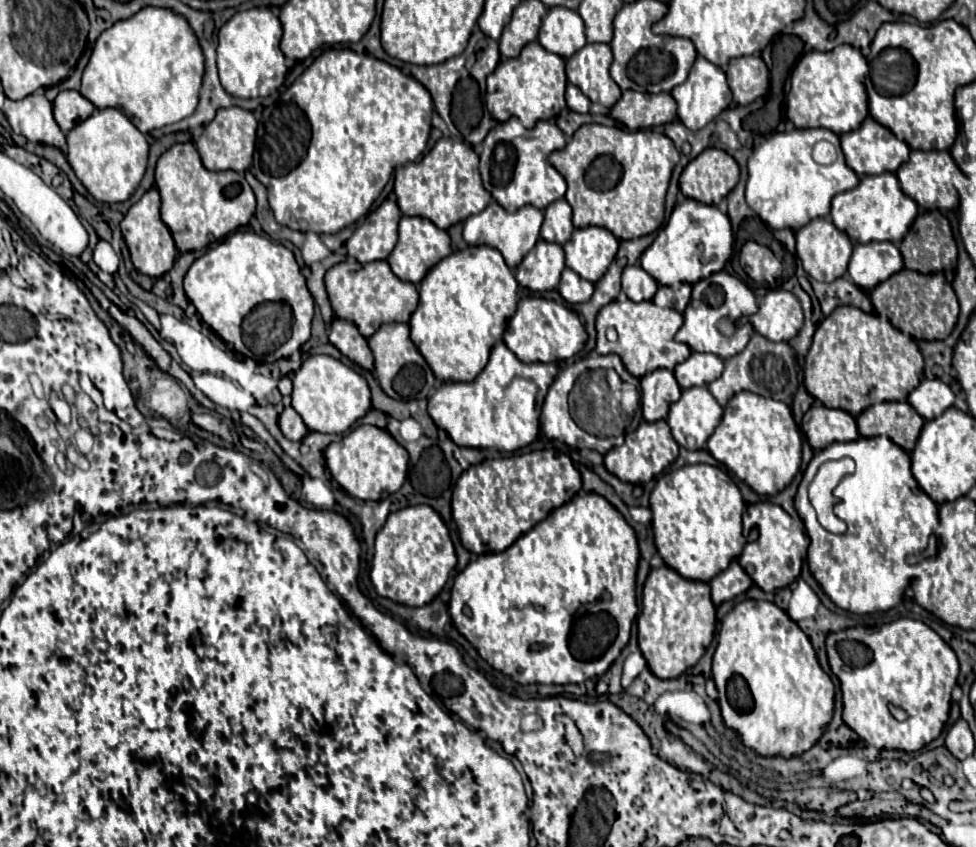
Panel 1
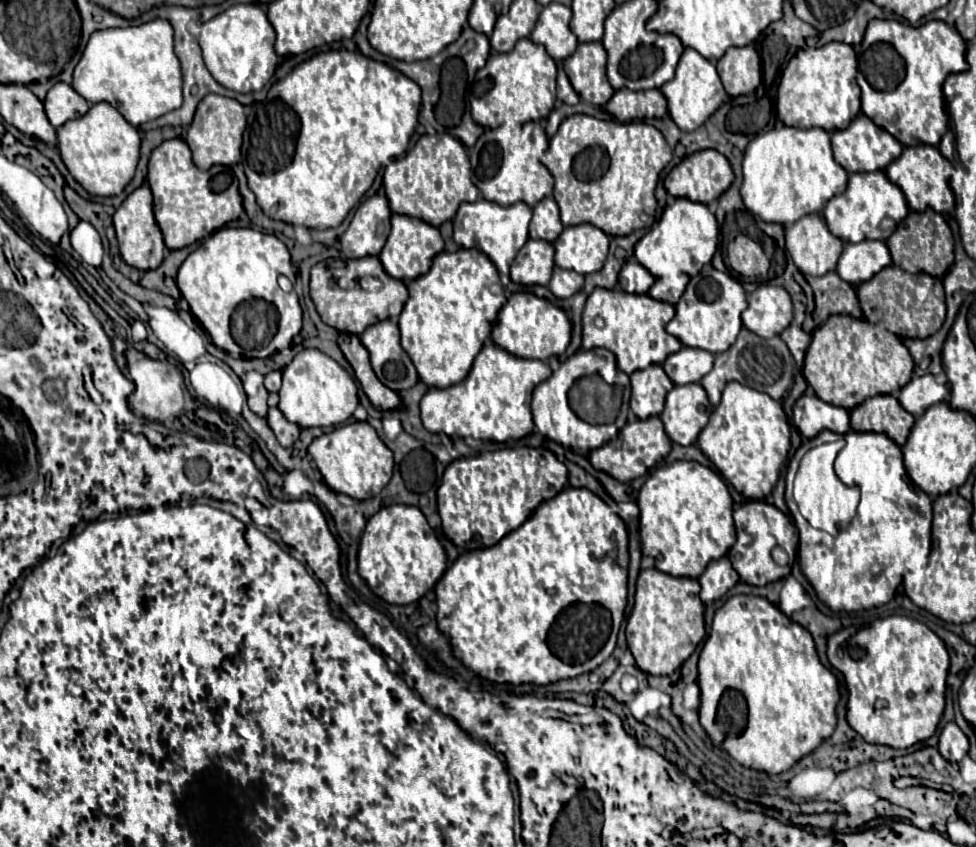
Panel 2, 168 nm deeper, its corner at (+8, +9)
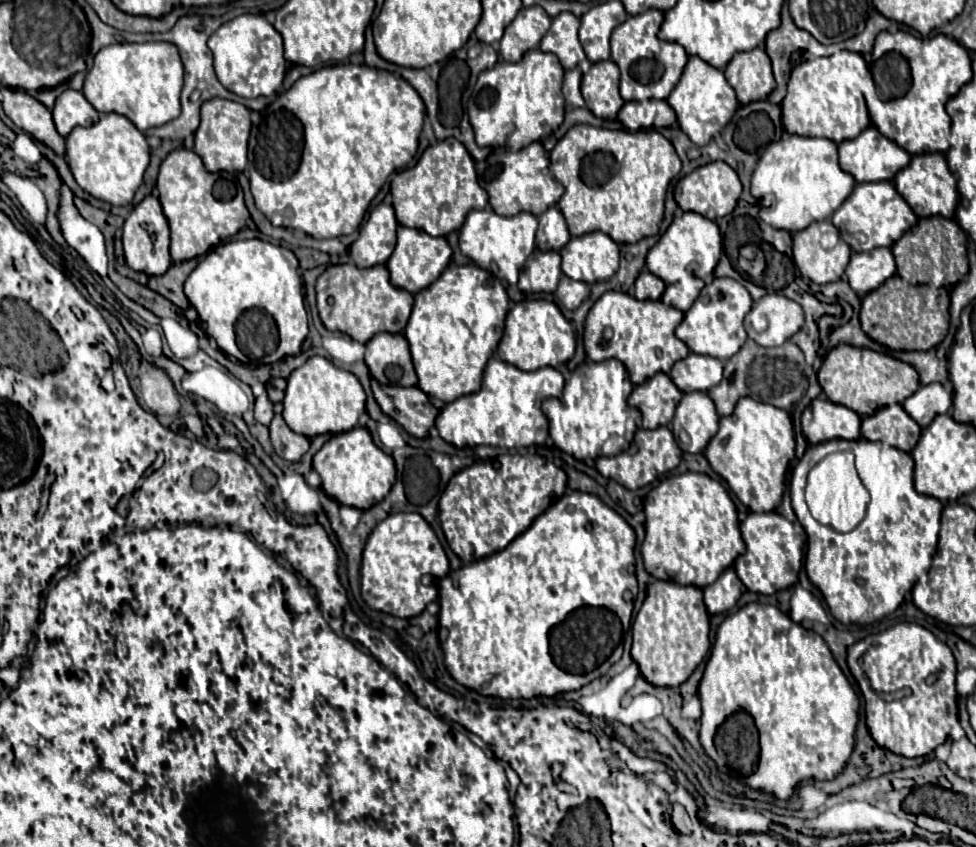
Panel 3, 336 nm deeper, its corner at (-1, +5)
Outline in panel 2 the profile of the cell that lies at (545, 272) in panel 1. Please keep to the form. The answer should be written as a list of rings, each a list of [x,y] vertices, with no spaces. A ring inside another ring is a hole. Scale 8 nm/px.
[[[527,240],[517,252],[510,267],[510,279],[517,284],[541,284],[547,286],[553,272],[553,246],[545,240]]]

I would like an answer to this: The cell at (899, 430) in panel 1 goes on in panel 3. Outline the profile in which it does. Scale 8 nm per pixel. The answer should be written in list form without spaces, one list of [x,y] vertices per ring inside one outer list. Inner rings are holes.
[[[896,402],[862,420],[862,438],[878,440],[904,452],[910,452],[916,446],[920,434],[922,428],[908,416],[902,404]]]

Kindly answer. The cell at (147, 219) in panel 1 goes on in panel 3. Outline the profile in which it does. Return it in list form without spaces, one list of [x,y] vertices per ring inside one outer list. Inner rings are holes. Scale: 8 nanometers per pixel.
[[[146,196],[126,218],[124,222],[124,252],[126,252],[126,262],[132,270],[144,272],[148,276],[158,276],[166,272],[172,264],[168,246],[170,246],[170,230],[168,230],[168,220],[162,212],[162,206],[156,196]]]

